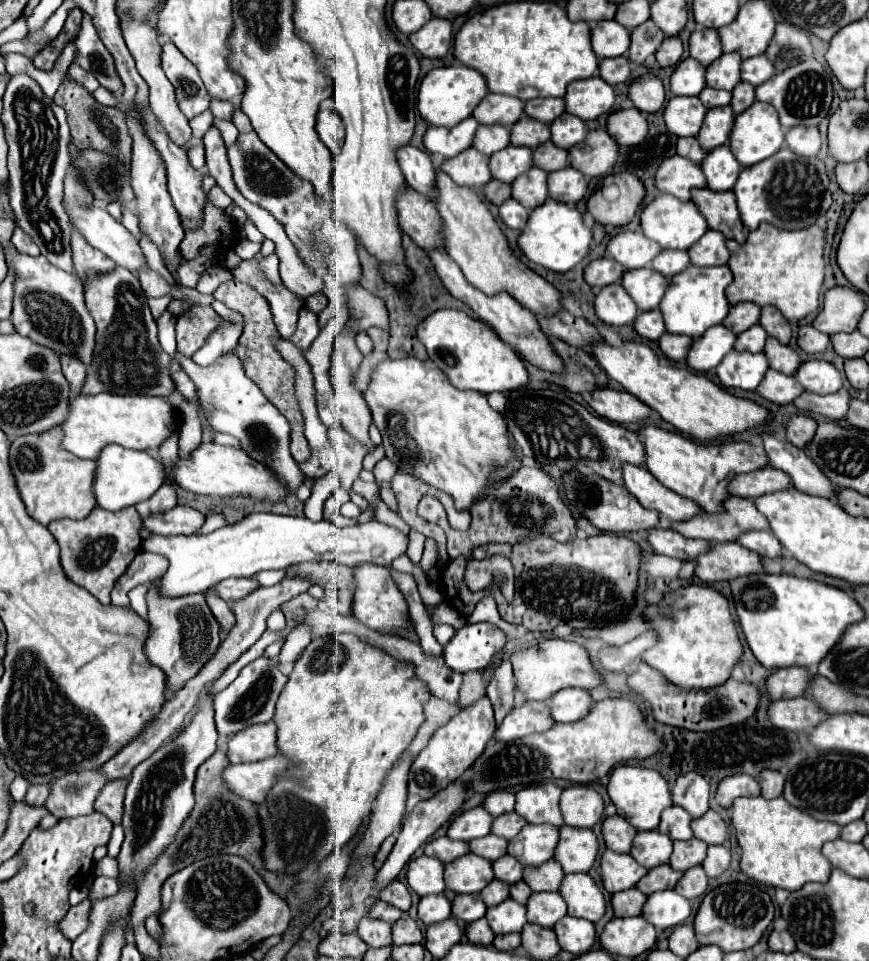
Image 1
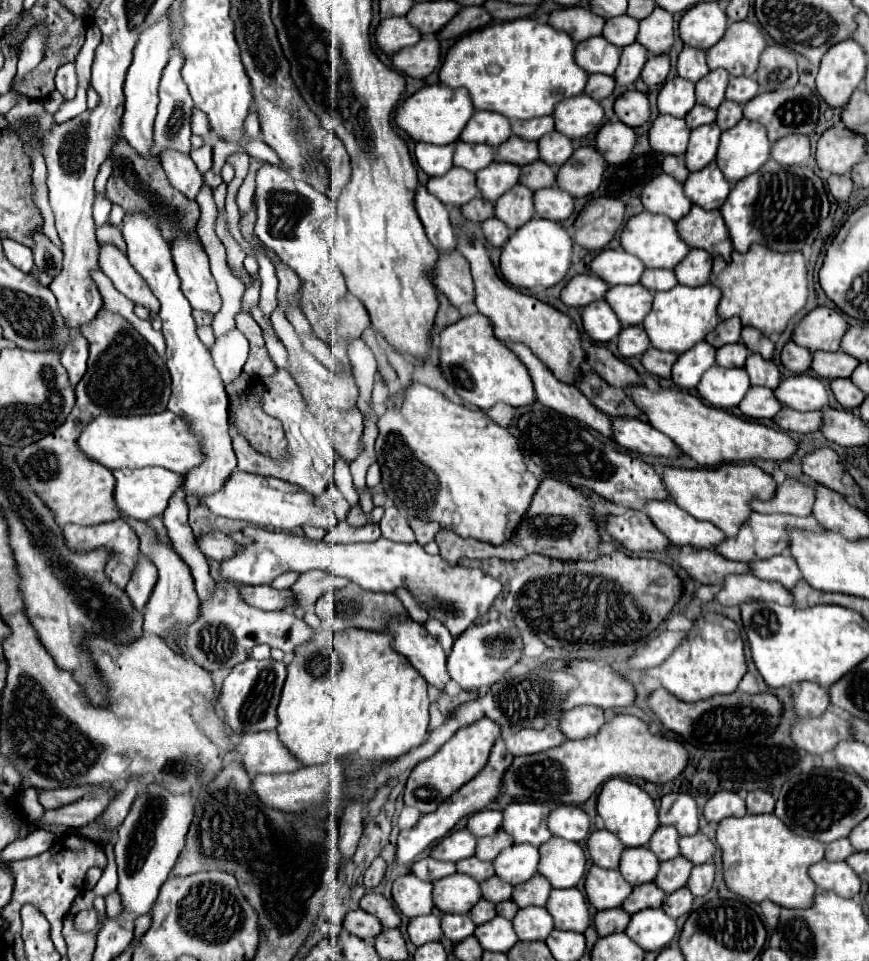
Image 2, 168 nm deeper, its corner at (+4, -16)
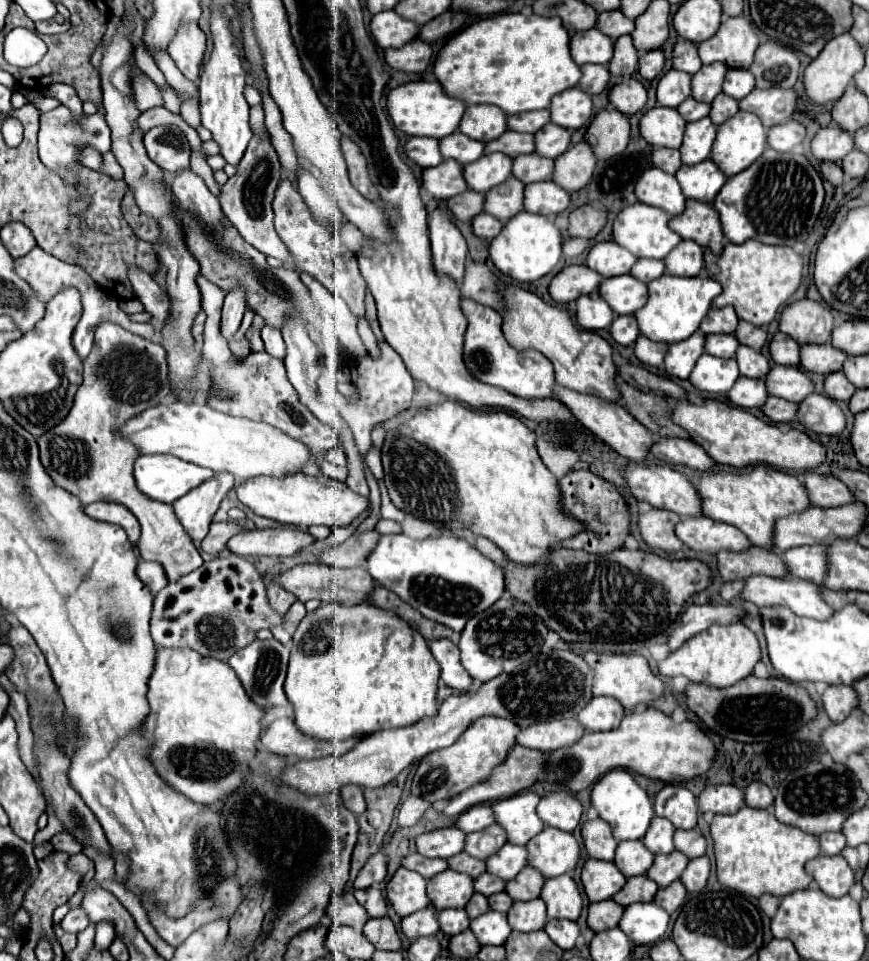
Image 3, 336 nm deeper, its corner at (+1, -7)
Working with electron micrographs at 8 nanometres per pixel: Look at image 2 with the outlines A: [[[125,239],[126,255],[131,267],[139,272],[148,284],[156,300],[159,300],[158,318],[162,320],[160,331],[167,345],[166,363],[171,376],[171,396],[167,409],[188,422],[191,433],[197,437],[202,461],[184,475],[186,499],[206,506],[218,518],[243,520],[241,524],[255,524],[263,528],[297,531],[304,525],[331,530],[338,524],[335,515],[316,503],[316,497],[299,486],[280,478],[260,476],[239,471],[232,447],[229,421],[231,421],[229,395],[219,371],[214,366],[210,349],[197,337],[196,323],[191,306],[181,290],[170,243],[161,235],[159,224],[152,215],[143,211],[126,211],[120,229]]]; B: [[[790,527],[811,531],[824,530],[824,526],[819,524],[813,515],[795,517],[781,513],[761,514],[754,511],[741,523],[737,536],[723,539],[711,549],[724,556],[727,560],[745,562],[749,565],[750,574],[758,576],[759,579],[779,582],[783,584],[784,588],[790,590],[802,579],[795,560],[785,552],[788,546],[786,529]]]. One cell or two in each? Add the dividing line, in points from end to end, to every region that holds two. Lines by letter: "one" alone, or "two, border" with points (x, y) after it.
A: two, border (235, 468), (220, 488), (205, 494), (199, 501)
B: two, border (784, 552), (763, 559), (756, 558), (745, 562)

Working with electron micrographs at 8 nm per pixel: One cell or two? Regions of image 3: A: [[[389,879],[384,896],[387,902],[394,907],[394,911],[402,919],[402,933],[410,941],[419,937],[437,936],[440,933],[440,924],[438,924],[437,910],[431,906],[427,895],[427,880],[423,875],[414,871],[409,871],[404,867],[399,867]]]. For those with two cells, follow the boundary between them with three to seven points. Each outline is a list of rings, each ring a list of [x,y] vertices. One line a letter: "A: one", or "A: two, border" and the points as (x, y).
A: two, border (430, 906), (416, 910), (402, 917)

